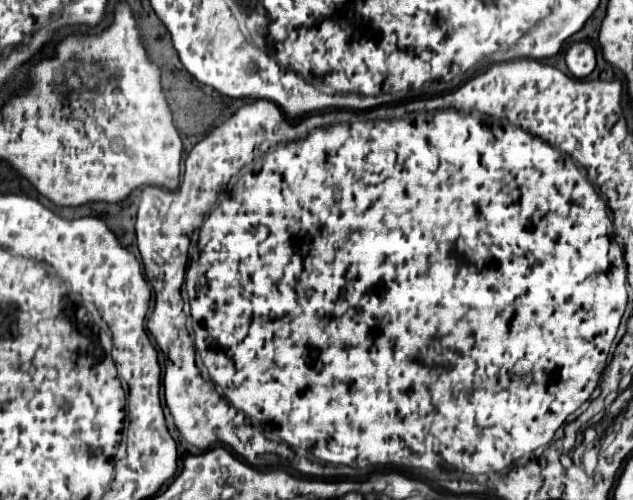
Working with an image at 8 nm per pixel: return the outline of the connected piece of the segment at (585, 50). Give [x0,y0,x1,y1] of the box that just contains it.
[565,42,595,78]

